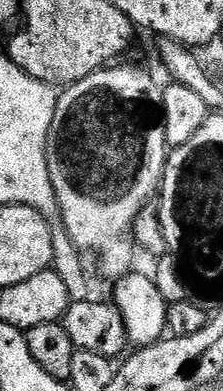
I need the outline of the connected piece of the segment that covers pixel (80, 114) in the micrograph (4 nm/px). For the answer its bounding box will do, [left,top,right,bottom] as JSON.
[46,65,166,279]

